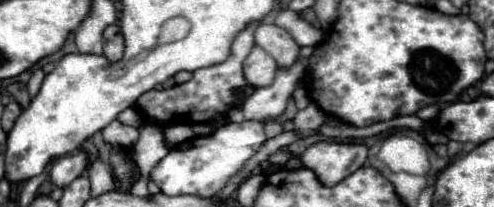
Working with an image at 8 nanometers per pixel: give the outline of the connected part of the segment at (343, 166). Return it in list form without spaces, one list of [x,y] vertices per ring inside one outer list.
[[[316,142],[302,156],[302,164],[310,166],[326,182],[326,186],[338,184],[354,170],[362,168],[368,158],[364,144],[338,144],[338,142]]]

